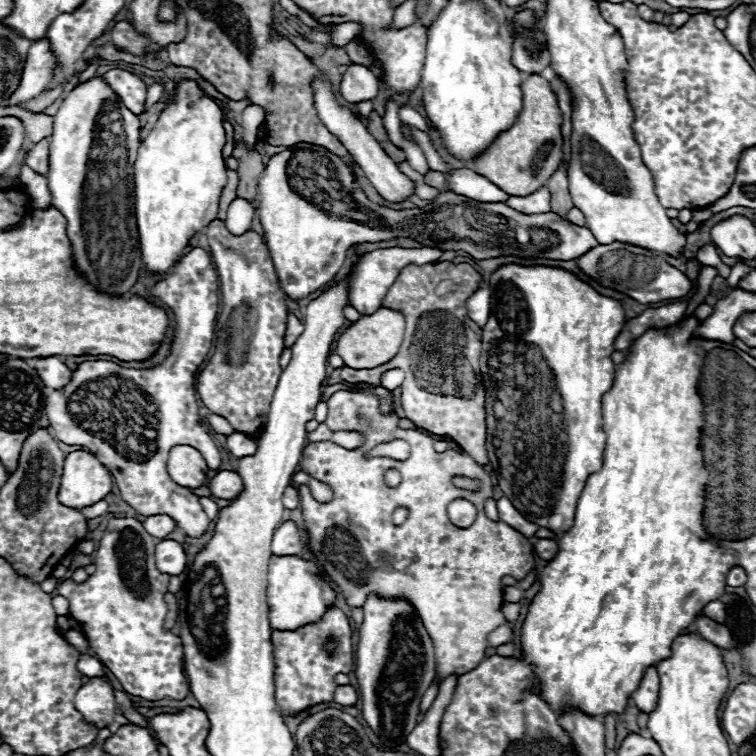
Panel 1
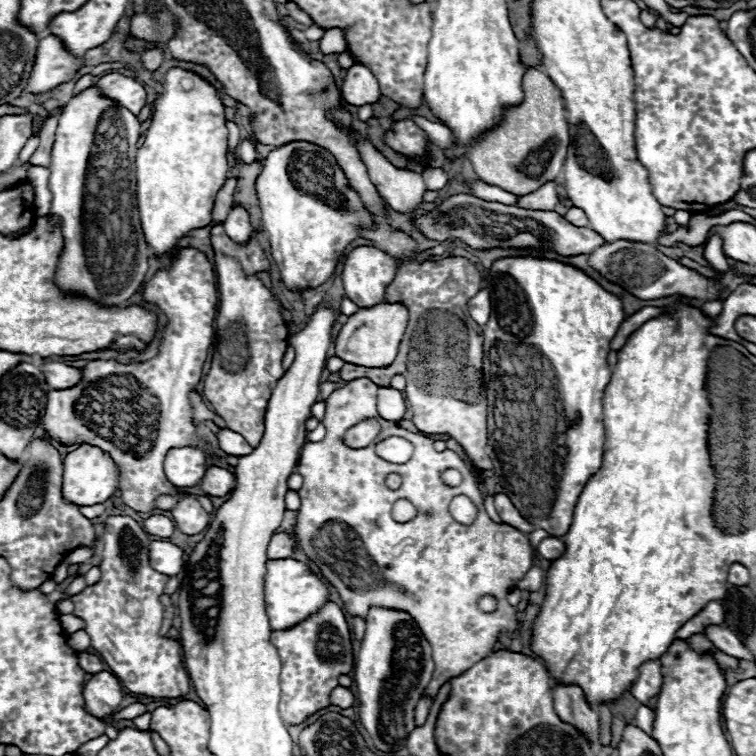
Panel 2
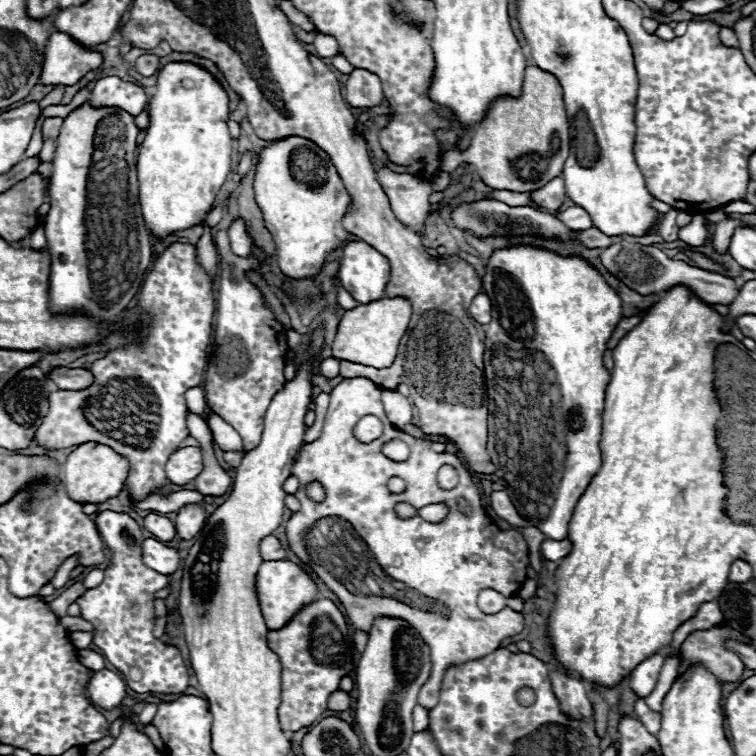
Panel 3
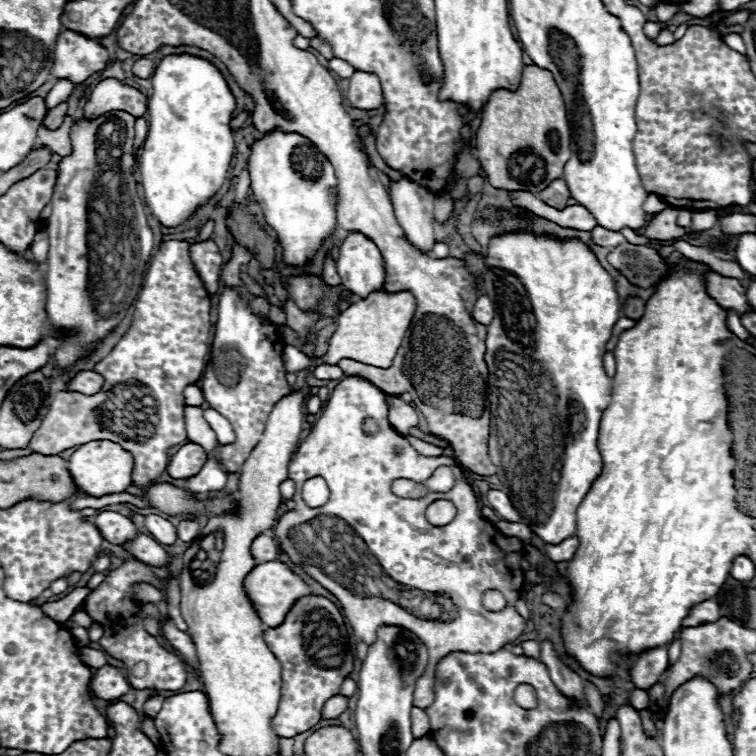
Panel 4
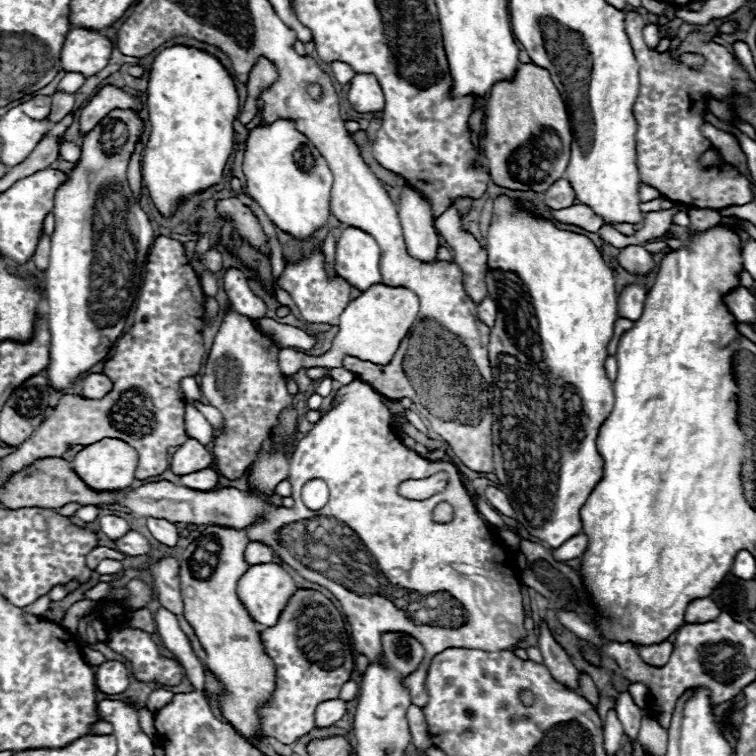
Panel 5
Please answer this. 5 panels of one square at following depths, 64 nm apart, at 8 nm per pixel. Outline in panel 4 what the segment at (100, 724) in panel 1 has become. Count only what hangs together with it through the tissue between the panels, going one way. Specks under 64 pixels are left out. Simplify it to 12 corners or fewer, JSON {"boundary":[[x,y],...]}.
{"boundary":[[118,668],[94,670],[90,690],[96,698],[114,702],[130,690]]}

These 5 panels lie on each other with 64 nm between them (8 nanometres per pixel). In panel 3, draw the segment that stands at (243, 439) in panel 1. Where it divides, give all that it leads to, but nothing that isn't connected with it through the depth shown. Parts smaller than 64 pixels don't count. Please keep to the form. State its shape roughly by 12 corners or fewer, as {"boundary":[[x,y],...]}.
{"boundary":[[208,414],[216,444],[224,452],[242,452],[240,434],[220,416]]}

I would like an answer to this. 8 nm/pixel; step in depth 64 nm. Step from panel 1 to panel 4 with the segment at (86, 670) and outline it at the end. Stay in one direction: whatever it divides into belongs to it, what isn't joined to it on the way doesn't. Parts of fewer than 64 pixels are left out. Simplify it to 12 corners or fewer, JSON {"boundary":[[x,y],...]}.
{"boundary":[[84,646],[80,660],[90,668],[102,668],[106,654]]}

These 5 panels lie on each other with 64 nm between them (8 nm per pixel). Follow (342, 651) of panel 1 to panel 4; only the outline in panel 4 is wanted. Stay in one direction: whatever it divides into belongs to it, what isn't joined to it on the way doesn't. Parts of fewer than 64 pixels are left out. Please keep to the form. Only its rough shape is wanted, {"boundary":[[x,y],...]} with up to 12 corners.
{"boundary":[[300,598],[264,640],[282,666],[274,730],[292,738],[354,668],[334,602]]}

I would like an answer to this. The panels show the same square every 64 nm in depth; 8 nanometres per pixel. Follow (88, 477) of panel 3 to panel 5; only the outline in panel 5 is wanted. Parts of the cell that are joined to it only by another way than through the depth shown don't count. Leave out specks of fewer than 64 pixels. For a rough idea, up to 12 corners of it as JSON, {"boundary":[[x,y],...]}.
{"boundary":[[122,440],[84,446],[70,466],[88,488],[132,486],[138,454]]}

